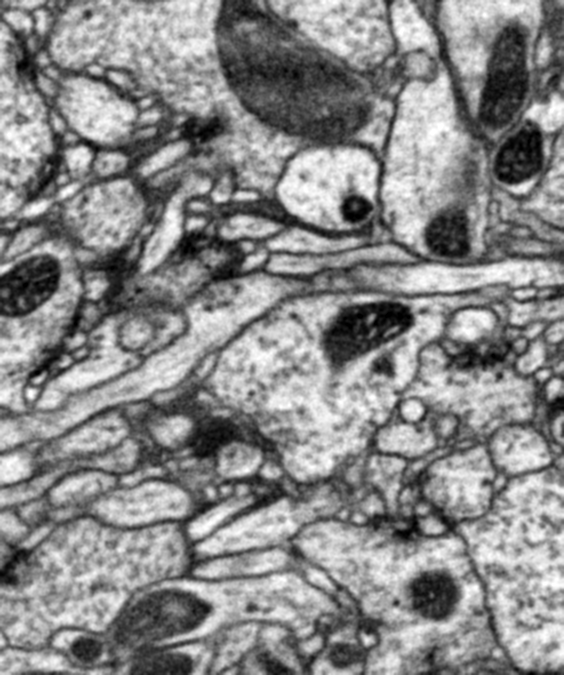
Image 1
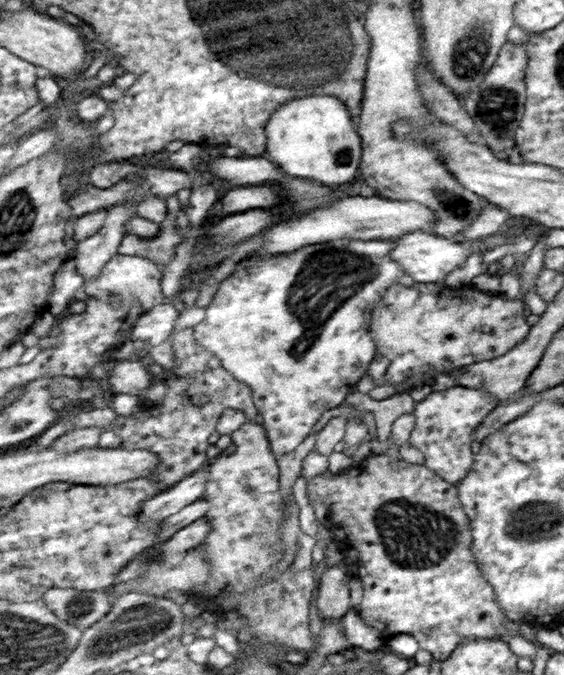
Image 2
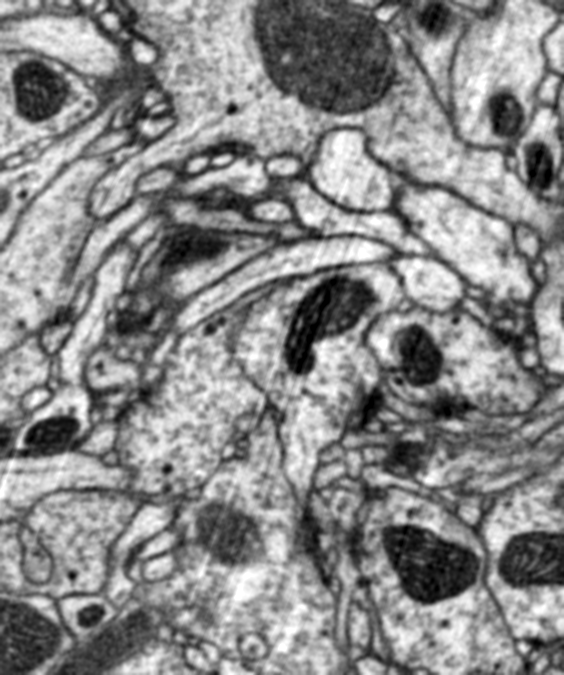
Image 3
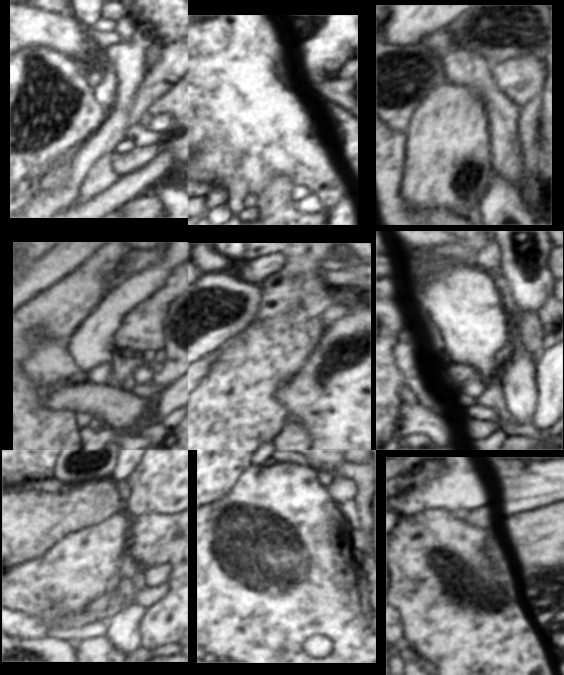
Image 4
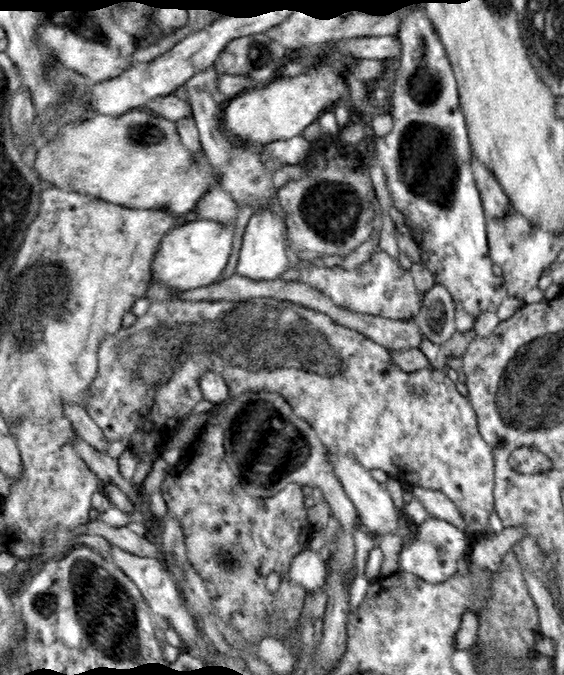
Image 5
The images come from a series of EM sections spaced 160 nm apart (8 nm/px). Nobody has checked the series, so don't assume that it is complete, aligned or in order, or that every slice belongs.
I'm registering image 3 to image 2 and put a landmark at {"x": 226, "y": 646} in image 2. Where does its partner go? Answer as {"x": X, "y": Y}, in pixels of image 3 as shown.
{"x": 223, "y": 658}

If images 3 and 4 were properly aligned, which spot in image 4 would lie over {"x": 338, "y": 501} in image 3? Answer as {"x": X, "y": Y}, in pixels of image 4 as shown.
{"x": 365, "y": 505}

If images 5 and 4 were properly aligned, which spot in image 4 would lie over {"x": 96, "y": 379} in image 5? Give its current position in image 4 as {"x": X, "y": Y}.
{"x": 270, "y": 155}

